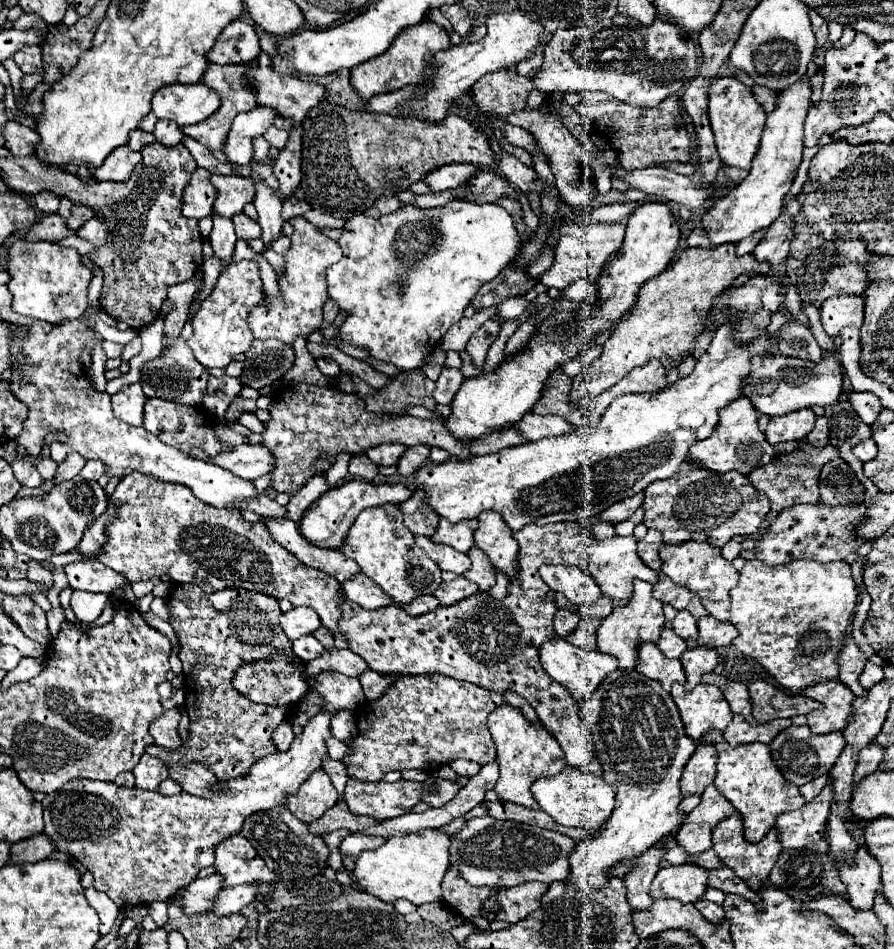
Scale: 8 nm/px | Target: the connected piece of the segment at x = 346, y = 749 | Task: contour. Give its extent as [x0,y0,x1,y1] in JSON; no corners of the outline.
[327,739,351,761]

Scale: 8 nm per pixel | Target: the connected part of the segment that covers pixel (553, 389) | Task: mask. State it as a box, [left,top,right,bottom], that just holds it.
[533,369,597,425]

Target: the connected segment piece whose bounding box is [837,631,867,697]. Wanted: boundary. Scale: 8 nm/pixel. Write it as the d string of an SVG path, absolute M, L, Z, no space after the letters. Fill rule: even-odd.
M851 631L845 633L841 653L837 655L839 679L841 679L857 697L861 697L861 695L865 693L865 689L857 683L857 679L859 679L865 663L867 663L867 657L865 657L865 653L859 649L859 645L855 643Z

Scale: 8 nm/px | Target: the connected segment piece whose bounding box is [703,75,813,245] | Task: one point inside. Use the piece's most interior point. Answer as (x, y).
(756, 202)

